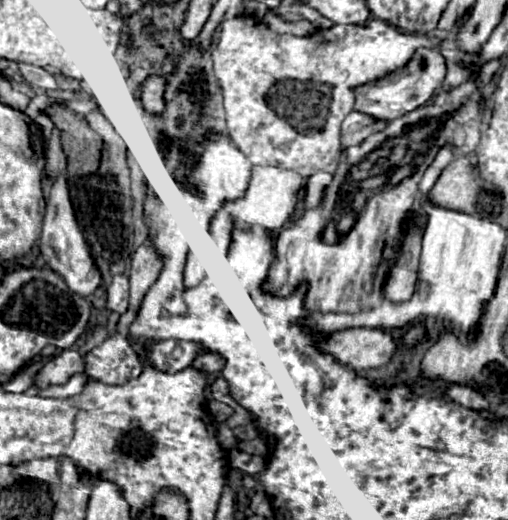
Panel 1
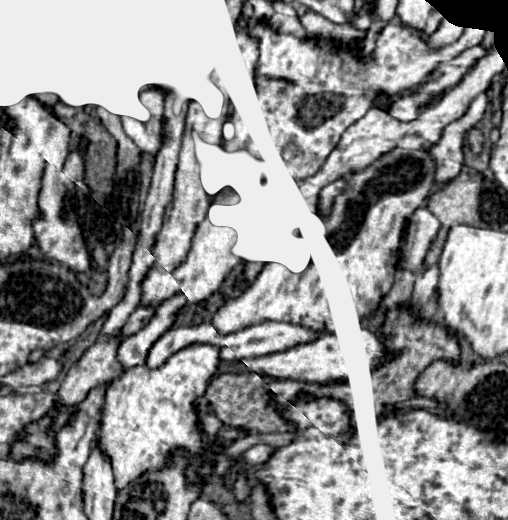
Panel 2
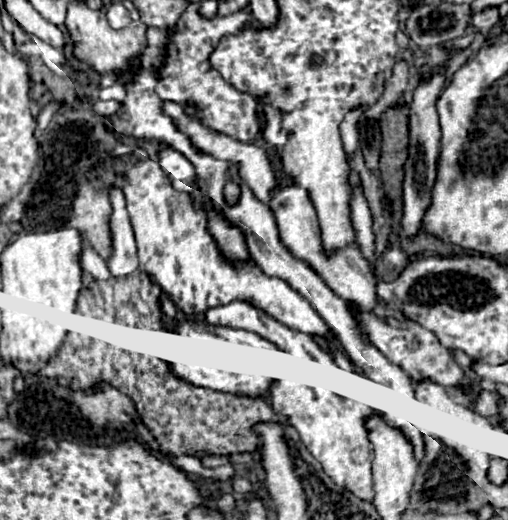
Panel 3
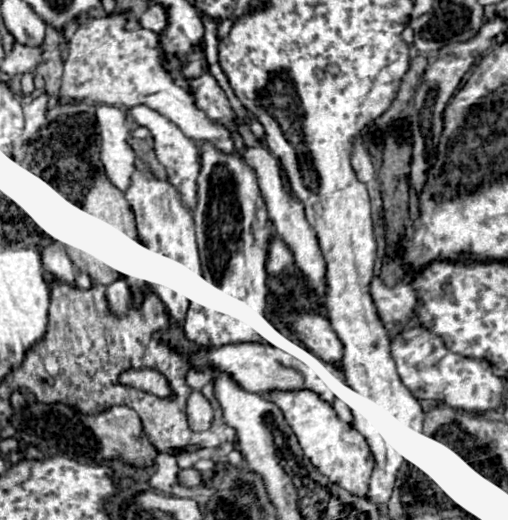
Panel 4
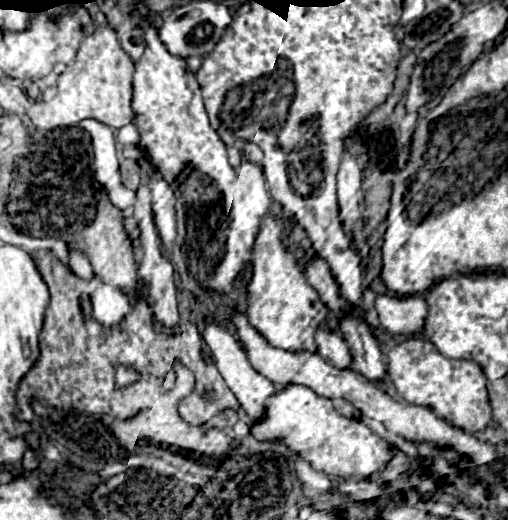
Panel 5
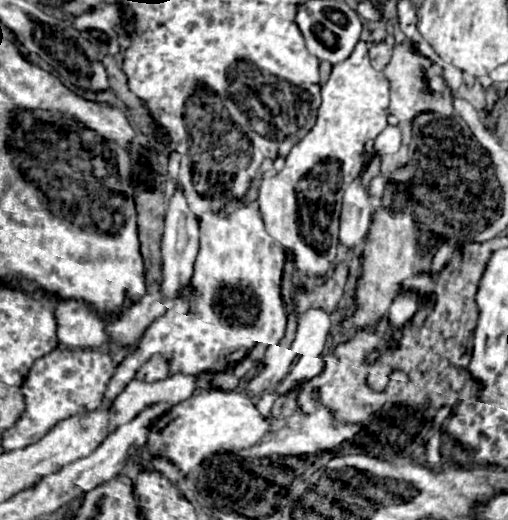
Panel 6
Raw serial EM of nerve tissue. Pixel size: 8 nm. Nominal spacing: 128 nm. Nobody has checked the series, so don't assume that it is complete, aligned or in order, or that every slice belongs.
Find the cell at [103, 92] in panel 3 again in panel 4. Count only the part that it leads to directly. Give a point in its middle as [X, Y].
[181, 157]

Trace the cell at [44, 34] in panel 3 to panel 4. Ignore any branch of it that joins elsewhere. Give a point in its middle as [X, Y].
[28, 29]

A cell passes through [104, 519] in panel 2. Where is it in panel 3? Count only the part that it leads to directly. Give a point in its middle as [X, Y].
[395, 465]

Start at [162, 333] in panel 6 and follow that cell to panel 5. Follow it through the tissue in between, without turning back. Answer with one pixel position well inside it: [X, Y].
[288, 311]

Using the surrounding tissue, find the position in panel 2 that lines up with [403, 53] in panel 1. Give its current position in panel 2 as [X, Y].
[410, 61]

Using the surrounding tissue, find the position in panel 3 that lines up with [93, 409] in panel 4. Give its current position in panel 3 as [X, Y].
[108, 408]

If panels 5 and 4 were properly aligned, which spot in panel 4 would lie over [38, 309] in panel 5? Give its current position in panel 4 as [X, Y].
[29, 315]

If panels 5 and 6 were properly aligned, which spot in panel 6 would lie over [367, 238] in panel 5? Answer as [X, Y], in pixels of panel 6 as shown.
[152, 249]

